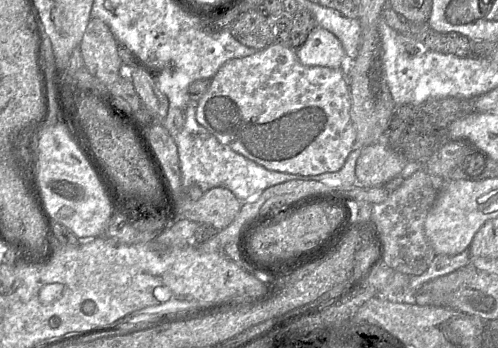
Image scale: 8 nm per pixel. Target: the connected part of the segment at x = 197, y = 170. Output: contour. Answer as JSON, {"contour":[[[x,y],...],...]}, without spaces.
{"contour":[[[191,100],[191,104],[188,104],[182,130],[175,126],[174,140],[178,148],[182,187],[187,194],[192,185],[199,185],[203,193],[214,187],[224,187],[229,189],[240,201],[250,201],[271,186],[297,180],[298,174],[269,170],[222,144],[198,122],[196,118],[197,103]]]}

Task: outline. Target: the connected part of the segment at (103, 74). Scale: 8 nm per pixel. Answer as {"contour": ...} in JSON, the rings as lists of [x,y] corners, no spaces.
{"contour":[[[89,20],[79,47],[86,69],[101,83],[109,85],[119,78],[118,42],[102,20]]]}

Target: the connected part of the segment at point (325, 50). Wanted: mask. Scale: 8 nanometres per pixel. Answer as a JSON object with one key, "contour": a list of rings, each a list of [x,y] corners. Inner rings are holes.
{"contour":[[[316,26],[305,43],[295,51],[299,61],[305,66],[346,69],[348,64],[339,39],[320,26]]]}

